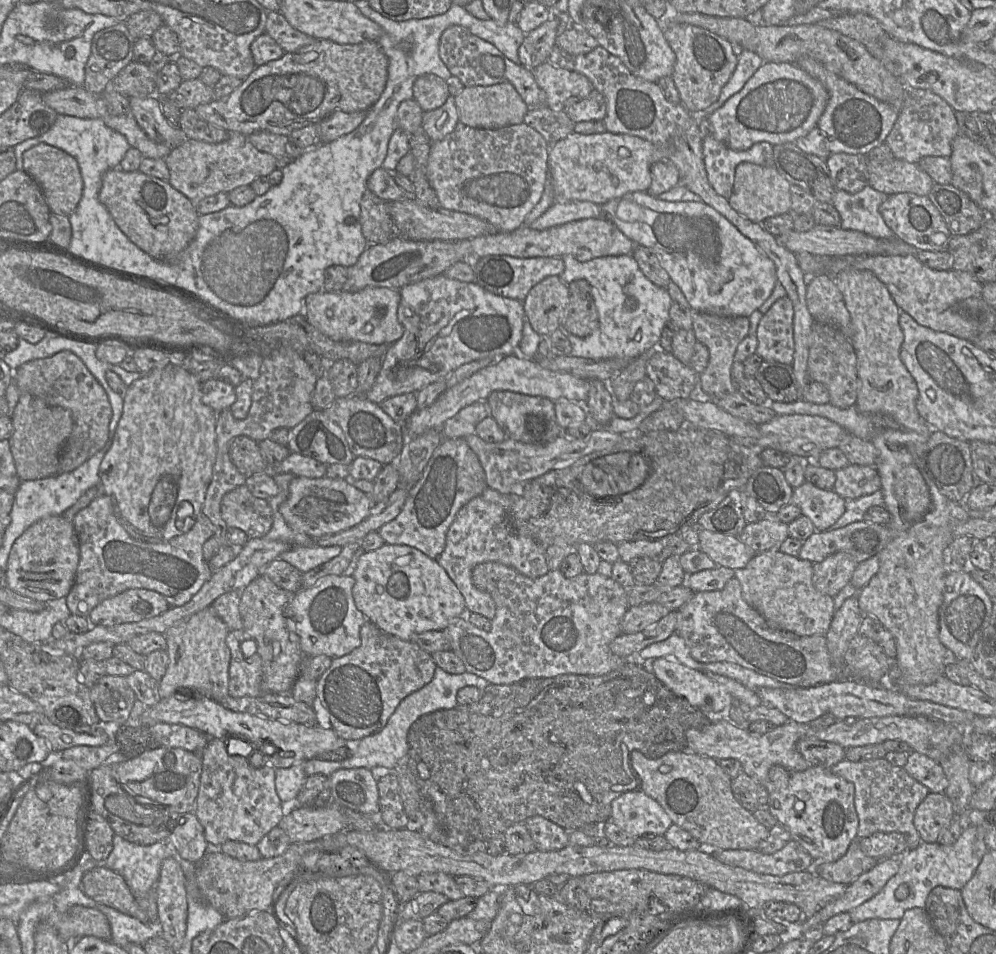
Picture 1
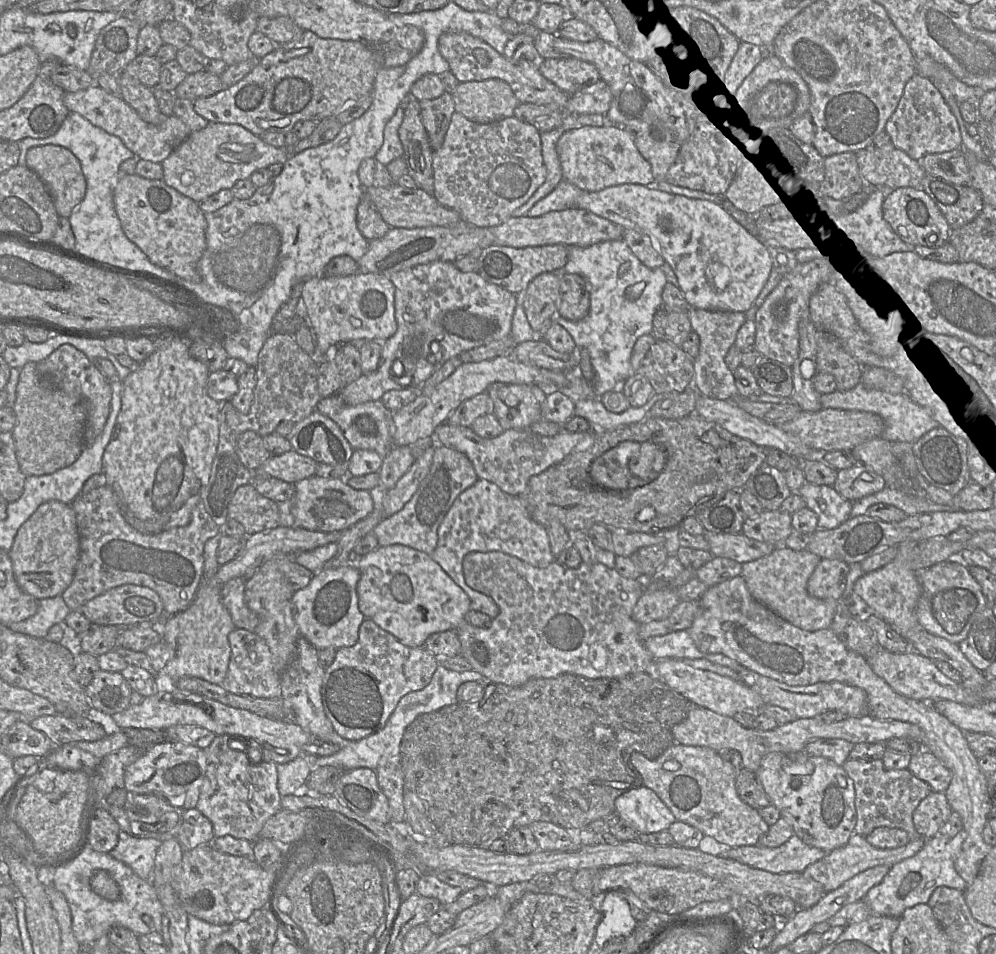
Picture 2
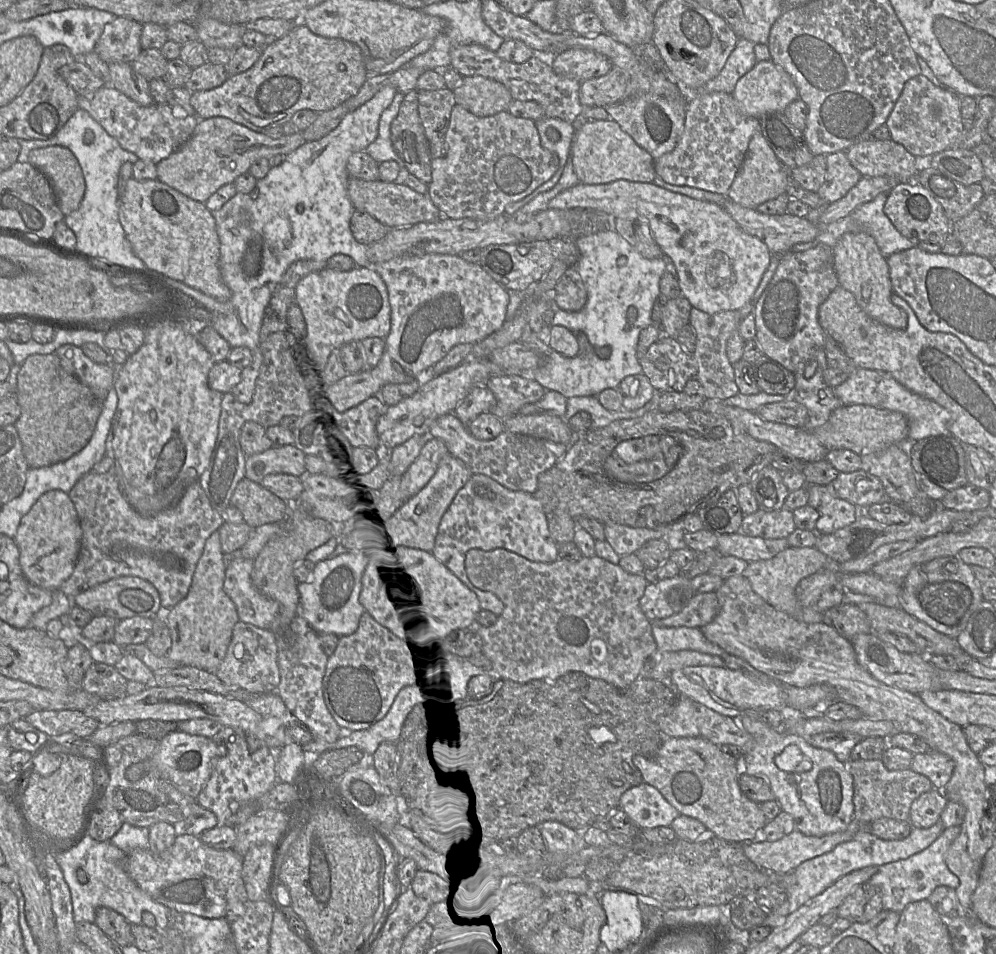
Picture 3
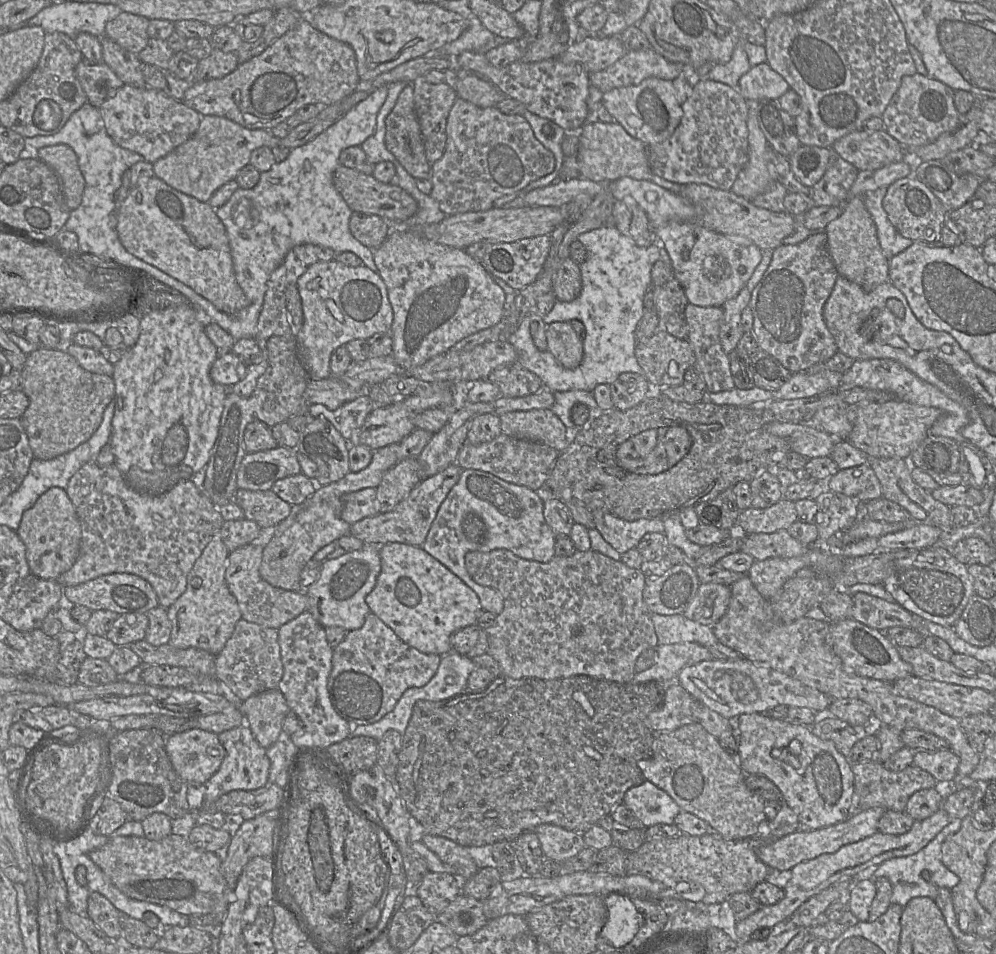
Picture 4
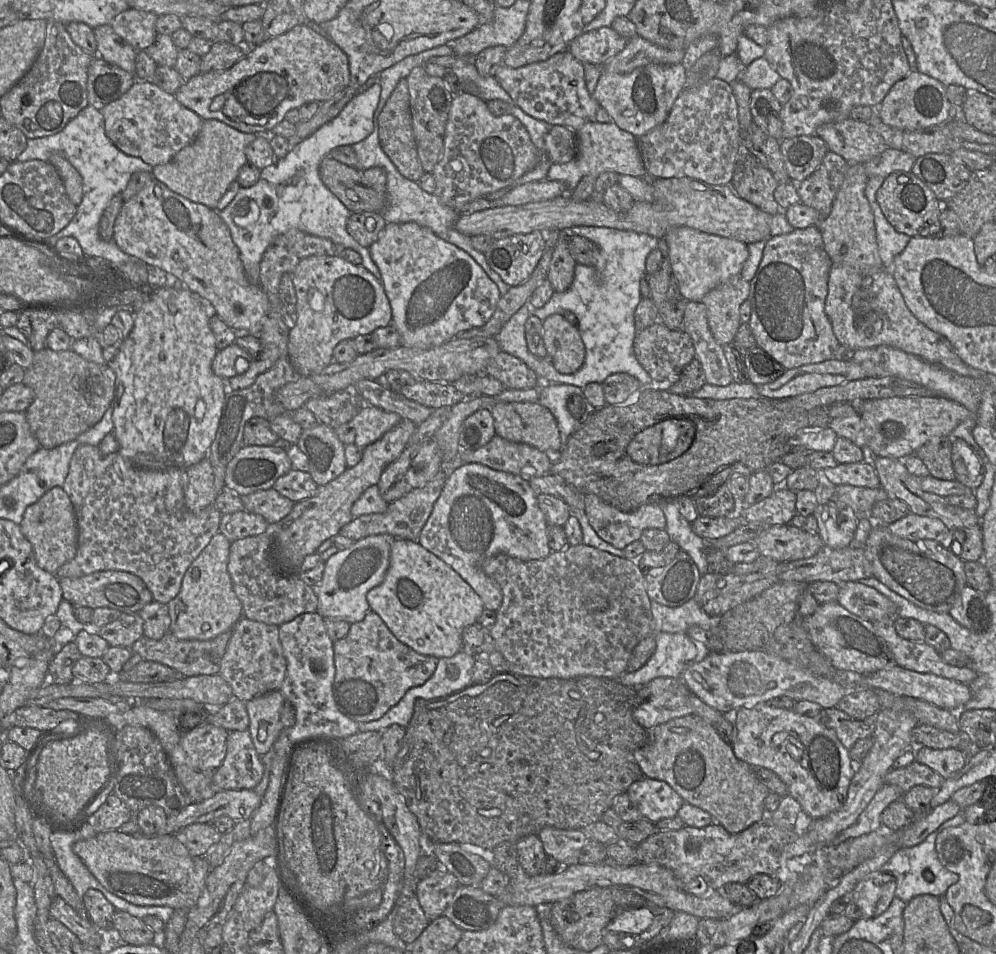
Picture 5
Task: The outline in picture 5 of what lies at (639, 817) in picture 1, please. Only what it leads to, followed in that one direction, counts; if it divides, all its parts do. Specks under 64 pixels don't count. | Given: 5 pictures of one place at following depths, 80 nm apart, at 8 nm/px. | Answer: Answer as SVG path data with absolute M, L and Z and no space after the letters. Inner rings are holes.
M647 777L632 783L626 792L642 817L652 823L676 817L685 803L666 782Z

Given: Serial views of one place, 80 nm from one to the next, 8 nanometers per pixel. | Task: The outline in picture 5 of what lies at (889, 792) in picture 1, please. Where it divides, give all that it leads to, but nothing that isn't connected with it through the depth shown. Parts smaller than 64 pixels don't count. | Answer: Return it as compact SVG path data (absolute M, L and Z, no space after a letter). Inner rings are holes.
M913 761L910 765L891 769L884 777L884 784L897 786L902 794L917 785L928 786L932 789L938 789L943 778L926 765Z

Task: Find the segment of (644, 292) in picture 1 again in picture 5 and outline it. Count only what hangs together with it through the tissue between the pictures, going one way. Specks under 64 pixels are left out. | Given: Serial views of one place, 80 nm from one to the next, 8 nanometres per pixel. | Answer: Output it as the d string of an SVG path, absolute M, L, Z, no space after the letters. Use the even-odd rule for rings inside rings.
M586 225L572 227L569 232L587 238L599 247L601 255L596 269L576 263L574 279L568 290L554 292L550 300L540 308L531 308L528 300L504 324L495 335L495 340L501 351L522 360L545 383L570 384L583 388L590 382L602 383L609 375L622 372L637 378L643 386L651 384L652 378L634 355L633 344L636 335L635 309L642 298L640 281L647 274L646 258L658 247L658 239L631 230ZM566 310L576 315L577 327L586 350L583 365L570 374L558 372L548 355L538 357L532 354L525 337L525 323L530 314L544 321L553 314L563 315Z

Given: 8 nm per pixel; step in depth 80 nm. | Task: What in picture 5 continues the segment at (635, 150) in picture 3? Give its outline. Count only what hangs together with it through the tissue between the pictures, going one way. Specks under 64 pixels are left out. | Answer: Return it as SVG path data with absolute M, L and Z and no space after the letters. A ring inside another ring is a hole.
M595 120L586 122L577 136L576 163L584 175L598 177L603 172L615 172L619 175L646 177L647 173L637 145L637 138L619 128L614 122L600 123Z

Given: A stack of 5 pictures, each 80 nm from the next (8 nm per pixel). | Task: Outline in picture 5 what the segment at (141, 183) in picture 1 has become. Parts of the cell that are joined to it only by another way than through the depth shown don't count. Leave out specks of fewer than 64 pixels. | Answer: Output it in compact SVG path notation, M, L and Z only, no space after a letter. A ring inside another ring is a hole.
M153 178L135 196L123 203L114 223L112 239L125 253L166 271L178 278L186 288L209 300L217 315L237 334L258 336L260 333L262 319L269 306L268 297L259 284L254 284L247 278L229 227L217 209L190 201L170 190L160 180Z

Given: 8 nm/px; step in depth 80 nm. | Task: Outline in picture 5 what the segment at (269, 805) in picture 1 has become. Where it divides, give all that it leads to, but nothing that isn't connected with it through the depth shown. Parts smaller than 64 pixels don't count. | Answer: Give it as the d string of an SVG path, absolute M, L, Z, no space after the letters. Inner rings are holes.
M248 729L231 731L226 754L212 776L212 793L221 790L253 789L262 779L263 764Z

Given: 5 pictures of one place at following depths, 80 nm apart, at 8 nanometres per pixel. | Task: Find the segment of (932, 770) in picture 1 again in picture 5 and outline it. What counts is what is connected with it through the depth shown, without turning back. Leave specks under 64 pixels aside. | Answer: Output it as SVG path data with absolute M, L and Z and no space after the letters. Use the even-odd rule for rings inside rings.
M919 746L915 747L914 760L947 779L964 766L967 755L968 753L961 748L932 749Z

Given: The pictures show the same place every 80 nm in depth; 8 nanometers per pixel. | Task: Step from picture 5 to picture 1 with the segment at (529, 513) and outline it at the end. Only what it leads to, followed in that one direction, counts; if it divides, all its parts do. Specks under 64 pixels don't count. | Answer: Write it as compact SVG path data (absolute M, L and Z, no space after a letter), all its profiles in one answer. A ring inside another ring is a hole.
M487 487L481 495L471 499L459 510L447 532L445 549L437 561L463 595L467 613L480 614L489 620L492 620L496 615L496 604L493 598L488 593L476 588L472 582L472 570L476 565L485 562L498 562L512 567L530 578L541 577L549 571L545 553L546 548L532 538L516 533L511 525L513 499L517 498L518 495L504 495Z

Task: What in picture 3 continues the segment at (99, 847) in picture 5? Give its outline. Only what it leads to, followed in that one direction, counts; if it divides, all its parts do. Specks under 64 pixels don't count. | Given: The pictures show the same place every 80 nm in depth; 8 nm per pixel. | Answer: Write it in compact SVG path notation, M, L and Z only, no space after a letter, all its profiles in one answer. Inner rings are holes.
M177 836L173 845L159 855L149 849L132 850L126 854L124 868L146 894L175 914L189 913L233 922L245 913L247 898L242 878L243 858L233 850L213 849L197 836Z

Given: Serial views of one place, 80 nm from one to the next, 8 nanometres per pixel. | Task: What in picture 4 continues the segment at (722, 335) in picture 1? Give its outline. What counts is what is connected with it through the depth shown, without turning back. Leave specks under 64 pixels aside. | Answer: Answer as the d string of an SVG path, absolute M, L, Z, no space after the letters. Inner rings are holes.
M688 303L684 310L684 318L688 325L688 337L686 340L693 349L695 365L702 373L707 391L718 393L733 389L735 384L730 370L729 357L723 350L720 341L720 327L723 320L722 308L702 307Z

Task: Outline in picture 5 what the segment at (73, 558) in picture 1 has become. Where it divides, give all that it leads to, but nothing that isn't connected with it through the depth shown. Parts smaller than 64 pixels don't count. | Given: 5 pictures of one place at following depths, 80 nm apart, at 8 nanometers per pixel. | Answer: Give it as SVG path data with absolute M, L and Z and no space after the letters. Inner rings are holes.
M55 486L29 505L20 523L23 535L32 544L38 566L56 574L65 563L72 560L77 551L77 523L72 502L62 487Z

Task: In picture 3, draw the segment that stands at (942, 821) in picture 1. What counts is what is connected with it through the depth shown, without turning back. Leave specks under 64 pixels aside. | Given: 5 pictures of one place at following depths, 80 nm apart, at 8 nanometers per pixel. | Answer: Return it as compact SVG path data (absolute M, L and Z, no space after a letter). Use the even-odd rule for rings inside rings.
M932 789L916 798L910 807L912 827L929 828L940 821L948 799L942 790Z

